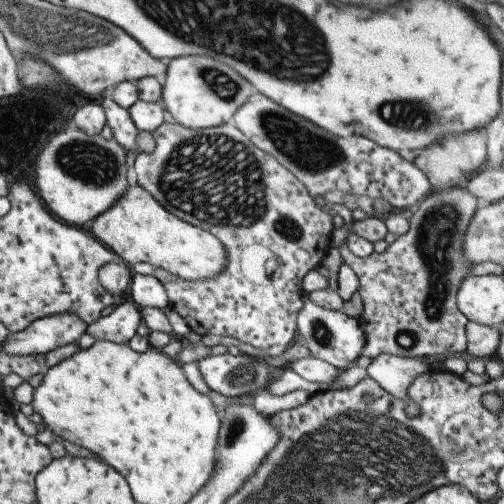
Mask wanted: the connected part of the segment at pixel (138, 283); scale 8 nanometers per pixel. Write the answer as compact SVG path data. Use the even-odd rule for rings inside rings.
M133 272L131 285L128 288L128 297L140 308L152 306L152 308L166 308L168 295L162 283L152 274L144 275Z

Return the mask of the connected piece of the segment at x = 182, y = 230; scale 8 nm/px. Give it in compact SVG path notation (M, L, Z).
M140 185L130 186L124 198L94 218L90 230L131 269L139 263L148 263L184 280L198 282L216 278L228 266L228 254L214 234L178 220Z

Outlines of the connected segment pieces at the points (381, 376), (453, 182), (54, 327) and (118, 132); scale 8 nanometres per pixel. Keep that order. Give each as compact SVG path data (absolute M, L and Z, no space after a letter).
M386 353L379 354L375 359L372 359L371 364L366 368L366 370L368 370L368 377L378 382L388 394L402 400L407 398L407 390L412 382L414 382L418 376L431 369L431 364L422 362L421 358L404 357Z
M474 129L468 134L444 136L444 146L434 146L422 150L414 160L416 166L424 171L435 191L450 188L450 186L465 186L470 174L475 174L484 168L487 159L487 137L485 129Z
M52 314L52 316L46 316L36 320L36 322L33 322L22 332L8 334L8 338L4 340L2 350L8 356L34 354L41 357L45 353L53 351L55 348L78 343L80 336L87 332L88 327L89 325L80 316L76 316L76 314Z
M104 98L103 102L106 122L113 132L113 139L126 150L126 153L139 152L138 150L138 128L132 120L128 110L116 104L111 98Z

